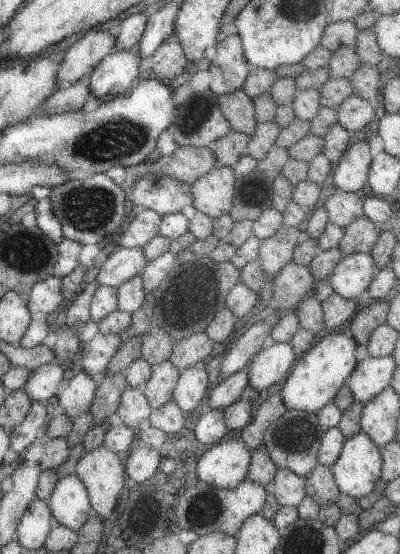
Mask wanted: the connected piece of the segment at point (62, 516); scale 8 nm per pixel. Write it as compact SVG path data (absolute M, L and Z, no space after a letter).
M74 473L58 479L46 501L53 525L78 531L90 517L86 489Z

